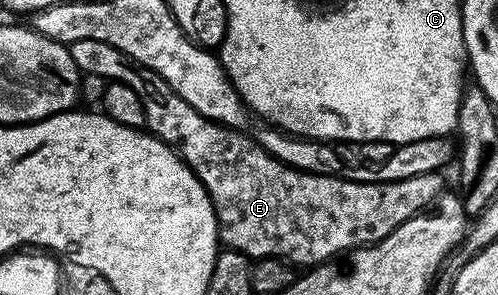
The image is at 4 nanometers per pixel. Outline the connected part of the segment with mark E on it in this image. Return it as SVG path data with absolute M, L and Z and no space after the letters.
M79 39L68 47L82 74L122 81L139 95L148 132L171 146L205 184L217 212L220 244L250 259L280 257L294 267L323 265L338 255L391 235L391 231L412 217L424 214L446 188L441 173L415 175L415 179L391 183L359 183L332 175L304 173L277 161L248 132L228 129L199 115L155 71L138 65L123 51L111 47L111 43Z

